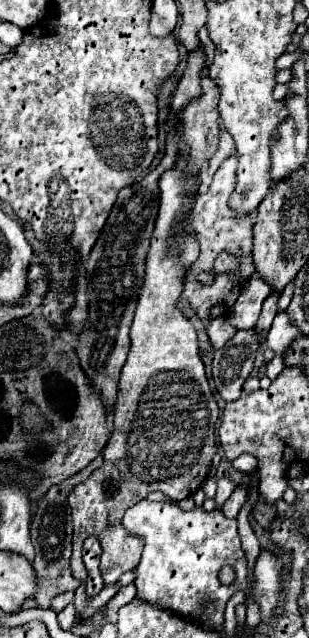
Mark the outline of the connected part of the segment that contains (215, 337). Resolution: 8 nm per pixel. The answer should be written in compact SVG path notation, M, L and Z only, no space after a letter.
M214 318L208 326L208 336L210 336L210 342L214 348L222 348L232 338L234 332L236 332L236 328L230 326L226 322L226 318Z

